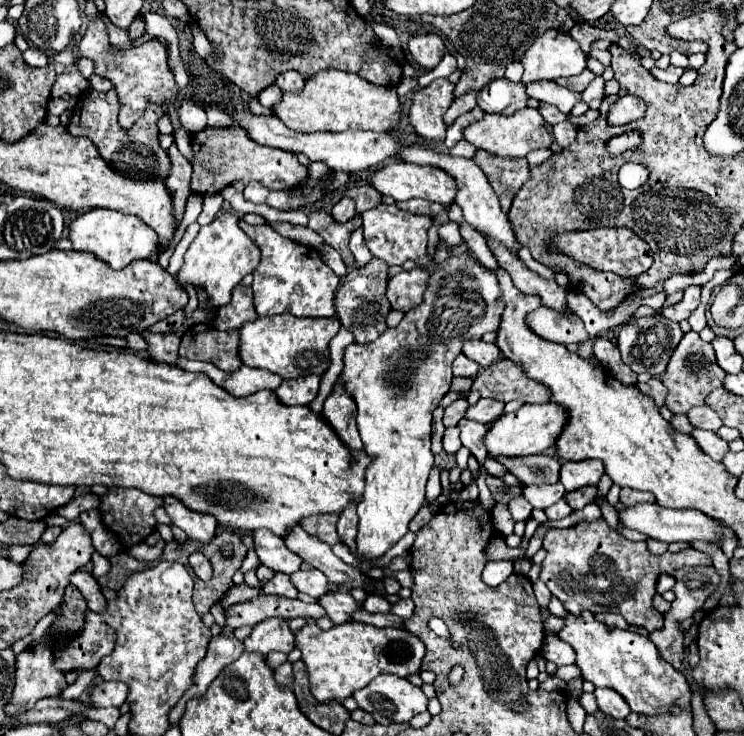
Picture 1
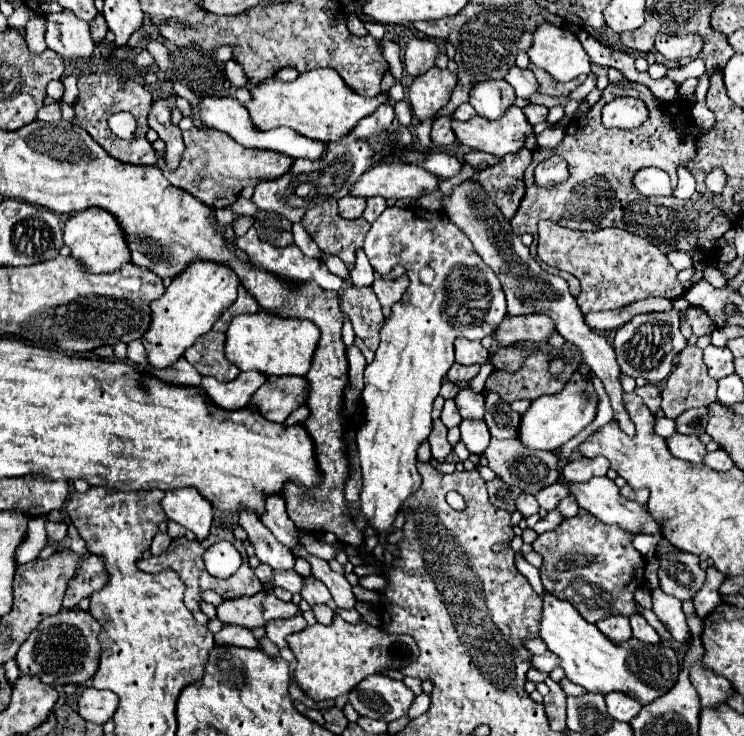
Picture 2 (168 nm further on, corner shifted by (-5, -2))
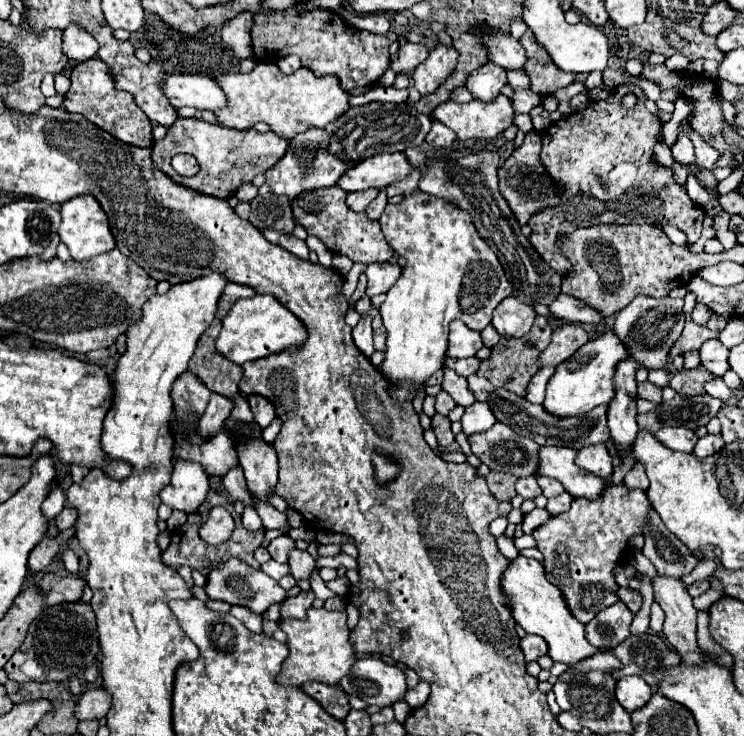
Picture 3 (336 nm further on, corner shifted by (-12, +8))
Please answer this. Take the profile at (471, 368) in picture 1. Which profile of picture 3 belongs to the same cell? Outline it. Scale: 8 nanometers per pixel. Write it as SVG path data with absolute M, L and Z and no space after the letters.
M472 356L472 358L464 358L464 360L458 360L458 358L446 358L444 366L456 370L460 376L466 378L466 376L470 376L470 374L474 374L474 372L478 370L480 360L478 360L476 356Z

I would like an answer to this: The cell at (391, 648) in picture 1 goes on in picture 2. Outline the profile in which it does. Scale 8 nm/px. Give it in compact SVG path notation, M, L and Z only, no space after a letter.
M335 616L329 626L315 624L289 634L287 644L295 654L293 682L315 702L349 694L365 676L381 670L399 670L417 658L417 644L411 636L385 634L365 622L349 624L339 616Z

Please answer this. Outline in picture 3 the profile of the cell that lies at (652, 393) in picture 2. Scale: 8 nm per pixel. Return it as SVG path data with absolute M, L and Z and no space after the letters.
M646 380L646 382L638 384L638 396L644 398L644 400L650 400L650 402L660 404L662 402L662 388Z

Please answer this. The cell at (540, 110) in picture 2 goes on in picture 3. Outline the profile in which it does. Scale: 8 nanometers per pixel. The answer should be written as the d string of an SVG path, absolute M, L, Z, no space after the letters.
M514 88L514 108L518 114L528 114L532 108L536 108L542 102L542 96L532 92L532 90L522 90L522 88Z

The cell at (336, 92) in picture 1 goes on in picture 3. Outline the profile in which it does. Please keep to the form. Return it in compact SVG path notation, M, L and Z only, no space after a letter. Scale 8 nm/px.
M256 64L250 74L224 74L216 82L228 96L228 106L218 110L218 122L236 130L248 130L258 122L266 122L272 132L284 138L294 138L308 128L324 128L336 122L346 110L350 110L350 92L344 92L336 76L318 78L308 68L300 68L294 74L284 74L276 64Z

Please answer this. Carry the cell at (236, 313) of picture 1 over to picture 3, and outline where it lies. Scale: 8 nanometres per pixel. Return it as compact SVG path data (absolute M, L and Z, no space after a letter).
M228 284L222 298L220 298L220 304L218 304L218 312L216 312L216 318L224 318L228 314L228 310L234 306L236 300L240 298L252 298L256 294L256 290L252 290L250 286L244 286L244 284Z

